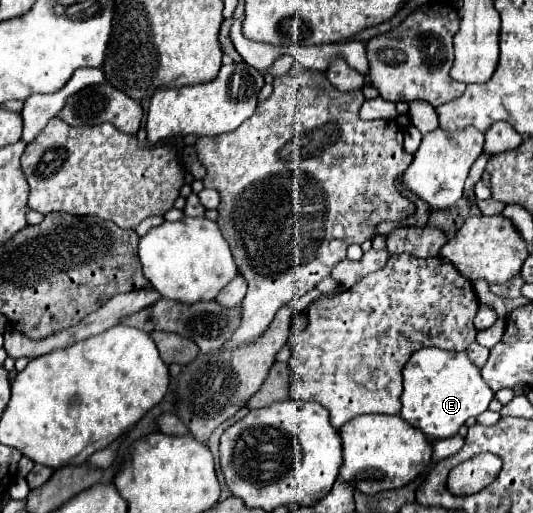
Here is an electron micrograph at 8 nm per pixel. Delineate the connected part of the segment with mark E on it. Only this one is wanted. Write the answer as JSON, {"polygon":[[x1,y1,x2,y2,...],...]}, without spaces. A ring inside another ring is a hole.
{"polygon":[[421,348,409,358,403,368,401,418,419,428,429,440,451,438,469,418,485,412,493,396,493,390,481,378,479,368,471,364,467,352]]}

